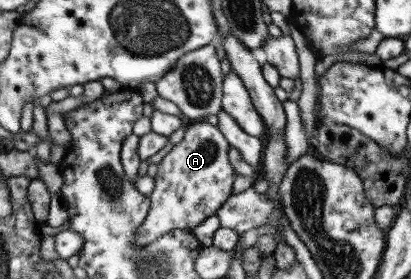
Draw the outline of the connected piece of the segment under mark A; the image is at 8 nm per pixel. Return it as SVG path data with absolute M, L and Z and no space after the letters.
M187 122L180 142L161 158L153 177L147 215L136 228L132 243L148 245L174 228L193 229L204 218L215 215L220 205L231 195L235 177L228 162L228 141L208 122Z

